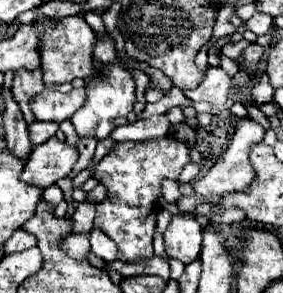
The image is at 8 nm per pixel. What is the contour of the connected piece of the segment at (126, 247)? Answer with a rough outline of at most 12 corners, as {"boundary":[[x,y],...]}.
{"boundary":[[119,142],[97,166],[95,226],[119,260],[153,256],[161,180],[189,148]]}

